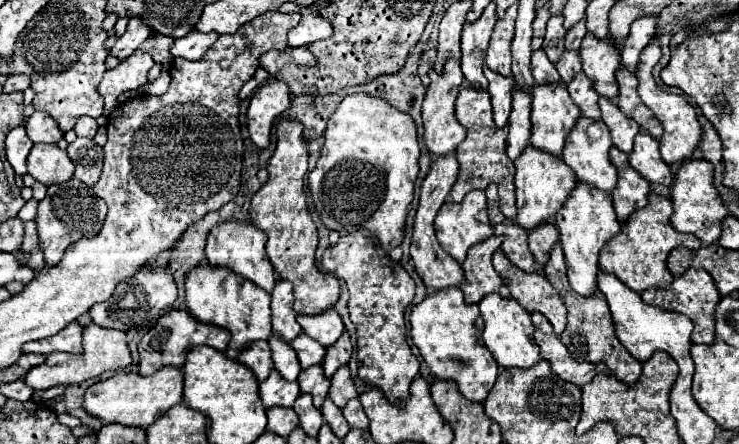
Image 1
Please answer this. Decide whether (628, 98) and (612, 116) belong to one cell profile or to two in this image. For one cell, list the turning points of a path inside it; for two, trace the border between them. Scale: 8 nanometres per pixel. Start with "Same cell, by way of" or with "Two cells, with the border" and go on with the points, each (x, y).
Two cells, with the border (616, 101), (621, 112), (632, 118), (641, 127), (642, 131)

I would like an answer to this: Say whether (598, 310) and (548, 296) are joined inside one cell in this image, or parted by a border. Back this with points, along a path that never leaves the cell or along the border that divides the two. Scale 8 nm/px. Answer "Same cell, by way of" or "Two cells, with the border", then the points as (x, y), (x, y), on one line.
Two cells, with the border (540, 271), (559, 291), (560, 297), (563, 299), (567, 309), (566, 328), (560, 335)

